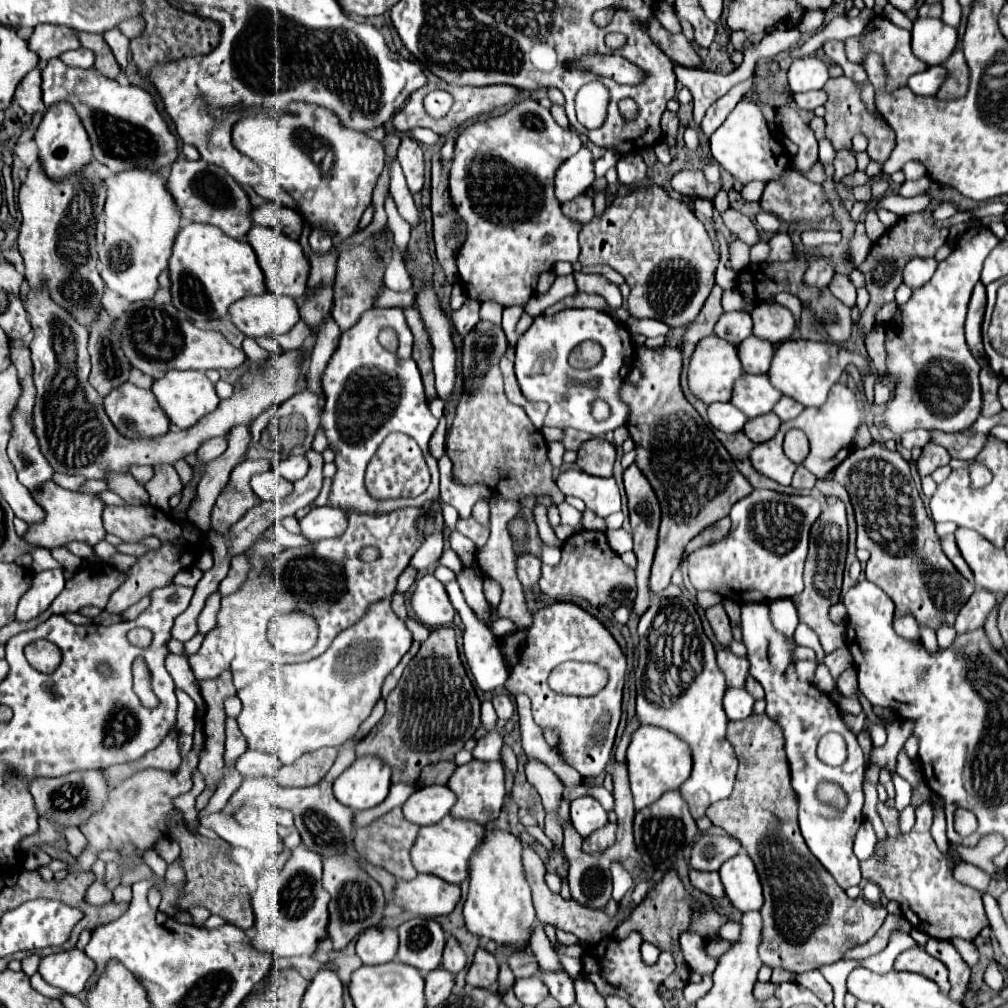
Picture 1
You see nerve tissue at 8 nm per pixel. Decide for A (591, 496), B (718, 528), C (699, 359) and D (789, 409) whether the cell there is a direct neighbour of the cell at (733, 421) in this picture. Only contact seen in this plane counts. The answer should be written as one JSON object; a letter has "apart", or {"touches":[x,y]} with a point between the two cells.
{"A":"apart","B":"apart","C":{"touches":[719,402]},"D":"apart"}

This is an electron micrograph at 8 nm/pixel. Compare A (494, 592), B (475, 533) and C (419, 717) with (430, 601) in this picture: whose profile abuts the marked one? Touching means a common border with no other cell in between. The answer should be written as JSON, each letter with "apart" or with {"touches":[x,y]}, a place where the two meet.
{"A":"apart","B":"apart","C":{"touches":[441,627]}}

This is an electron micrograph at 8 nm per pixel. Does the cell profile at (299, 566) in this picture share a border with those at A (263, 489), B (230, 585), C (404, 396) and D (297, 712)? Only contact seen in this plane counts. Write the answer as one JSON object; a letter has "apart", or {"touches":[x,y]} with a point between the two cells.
{"A":"apart","B":"apart","C":{"touches":[381,513]},"D":{"touches":[349,627]}}

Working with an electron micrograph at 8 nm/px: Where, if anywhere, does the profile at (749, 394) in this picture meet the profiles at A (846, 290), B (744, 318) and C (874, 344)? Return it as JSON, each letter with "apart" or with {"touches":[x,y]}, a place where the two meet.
{"A":"apart","B":"apart","C":"apart"}

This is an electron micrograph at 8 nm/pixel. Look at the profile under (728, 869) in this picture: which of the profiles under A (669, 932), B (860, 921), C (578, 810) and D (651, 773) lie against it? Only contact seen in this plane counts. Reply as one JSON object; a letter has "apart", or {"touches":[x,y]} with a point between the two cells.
{"A":"apart","B":{"touches":[757,876]},"C":"apart","D":"apart"}

